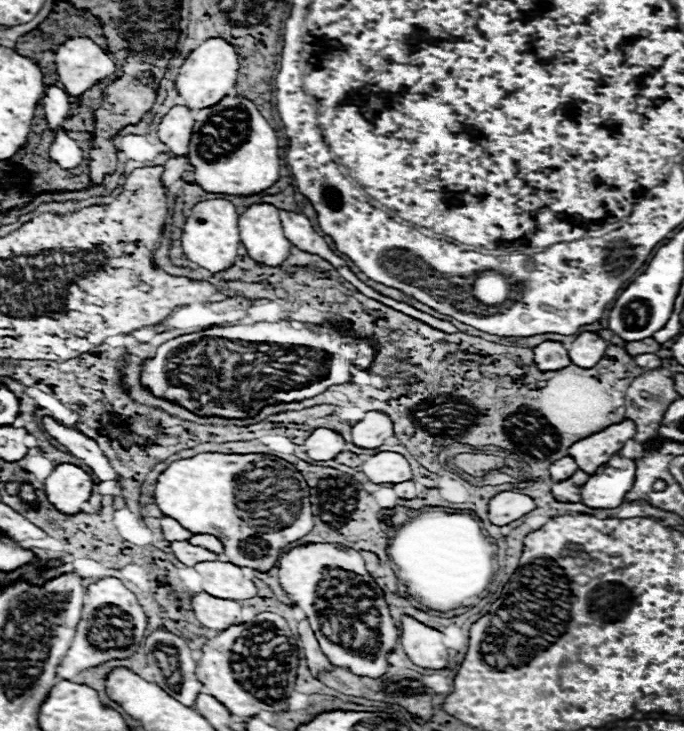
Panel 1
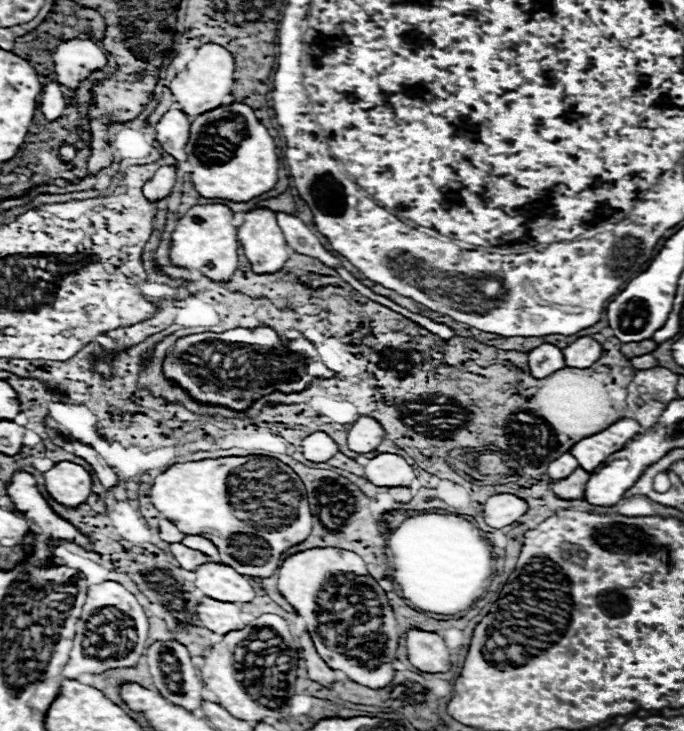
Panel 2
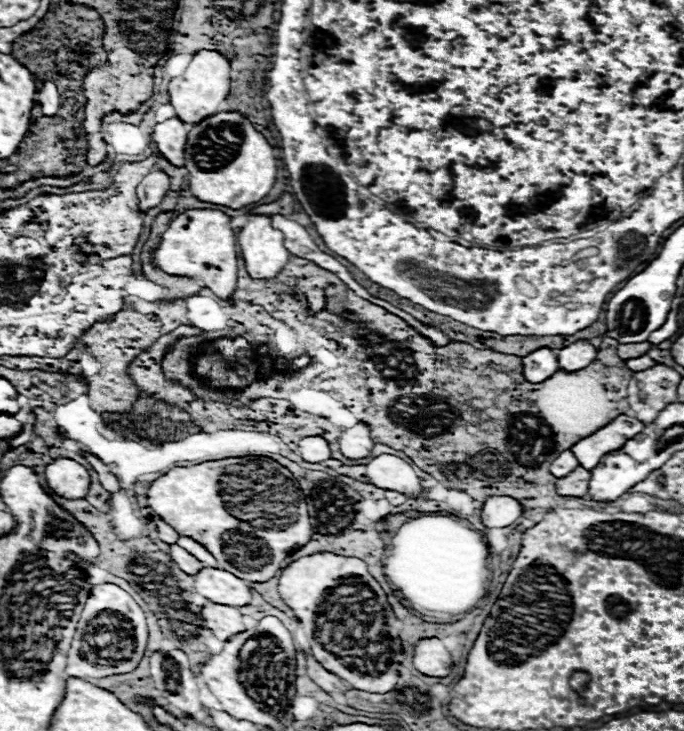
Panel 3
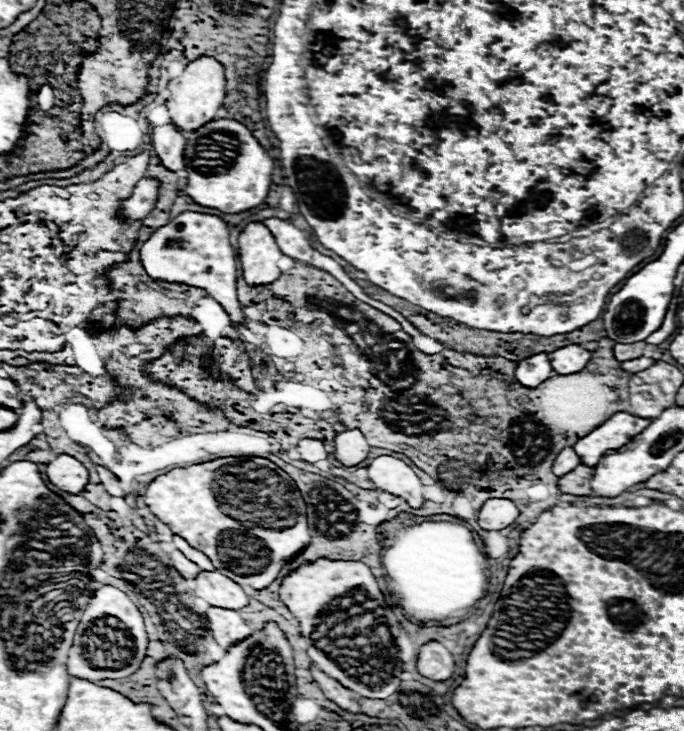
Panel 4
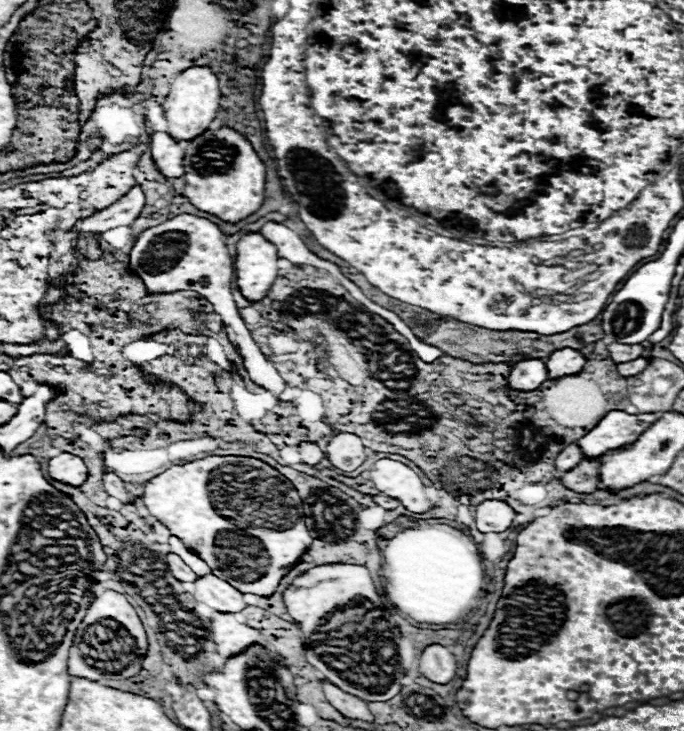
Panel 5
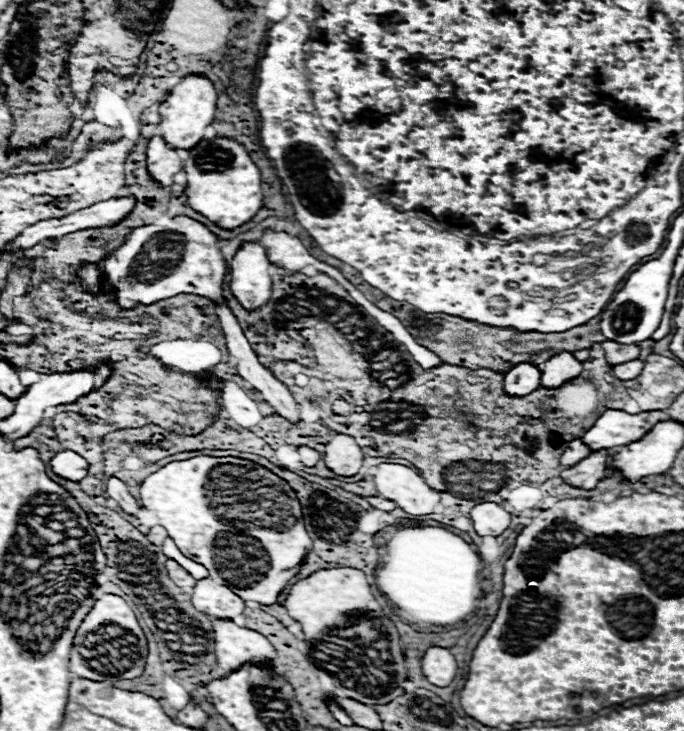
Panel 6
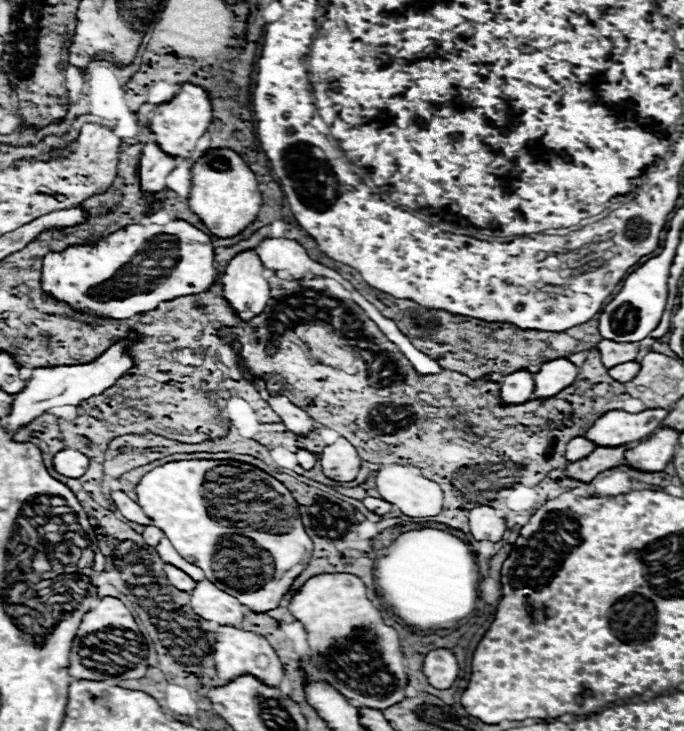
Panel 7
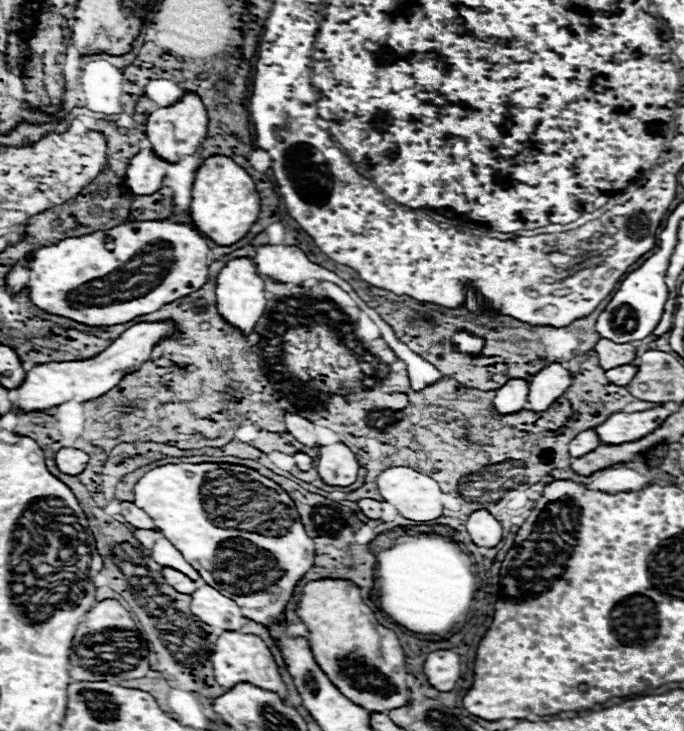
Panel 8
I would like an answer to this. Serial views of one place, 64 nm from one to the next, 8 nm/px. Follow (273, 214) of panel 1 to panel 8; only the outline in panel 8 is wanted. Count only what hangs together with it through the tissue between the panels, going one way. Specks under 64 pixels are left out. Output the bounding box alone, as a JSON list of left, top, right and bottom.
[216,258,264,336]

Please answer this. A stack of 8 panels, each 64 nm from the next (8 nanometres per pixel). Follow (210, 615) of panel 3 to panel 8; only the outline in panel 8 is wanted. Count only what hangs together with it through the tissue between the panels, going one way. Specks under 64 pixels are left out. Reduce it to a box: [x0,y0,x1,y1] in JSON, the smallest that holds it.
[212,630,286,702]

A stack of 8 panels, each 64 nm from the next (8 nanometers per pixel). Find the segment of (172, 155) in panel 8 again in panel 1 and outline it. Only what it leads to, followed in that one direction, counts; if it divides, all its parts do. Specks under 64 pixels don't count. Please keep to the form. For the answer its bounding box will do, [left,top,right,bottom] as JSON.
[174,38,238,110]

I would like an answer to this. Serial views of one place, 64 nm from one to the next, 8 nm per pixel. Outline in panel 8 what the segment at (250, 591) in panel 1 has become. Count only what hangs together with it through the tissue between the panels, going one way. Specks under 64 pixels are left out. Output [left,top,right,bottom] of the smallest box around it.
[190,584,246,630]

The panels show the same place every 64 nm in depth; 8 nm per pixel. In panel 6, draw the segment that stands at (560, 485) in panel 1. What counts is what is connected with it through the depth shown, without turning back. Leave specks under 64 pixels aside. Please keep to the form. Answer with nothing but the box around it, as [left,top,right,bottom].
[562,450,612,488]

